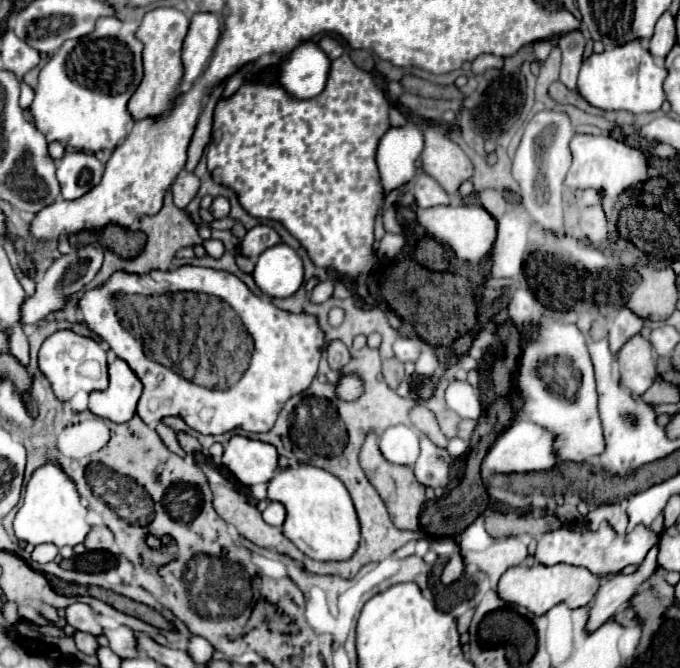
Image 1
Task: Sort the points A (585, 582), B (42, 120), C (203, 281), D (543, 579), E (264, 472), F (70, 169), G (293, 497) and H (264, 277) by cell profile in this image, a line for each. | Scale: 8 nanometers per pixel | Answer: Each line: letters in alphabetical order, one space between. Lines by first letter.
A D
B
C
E
F
G
H

